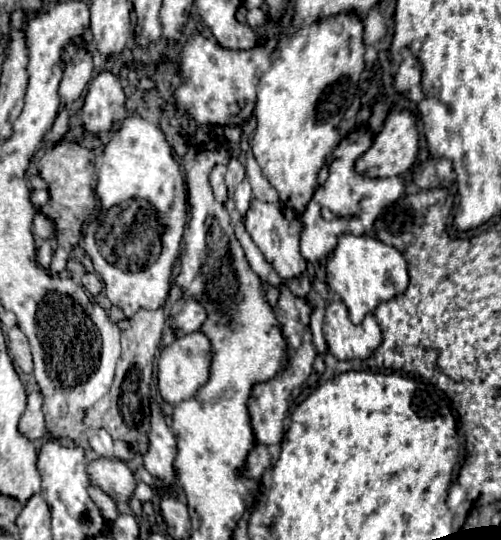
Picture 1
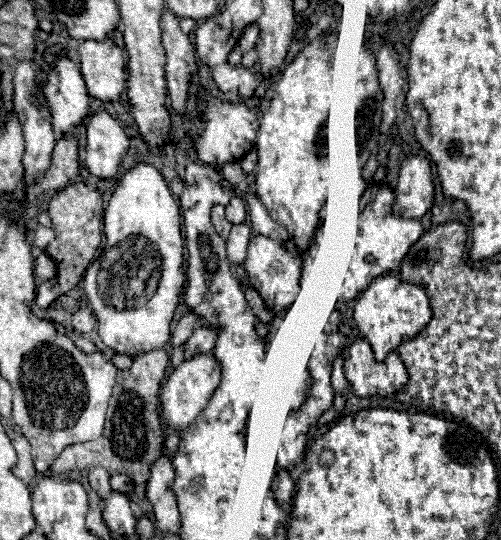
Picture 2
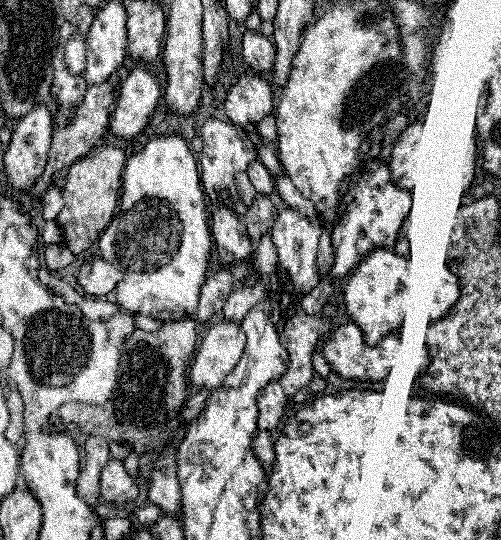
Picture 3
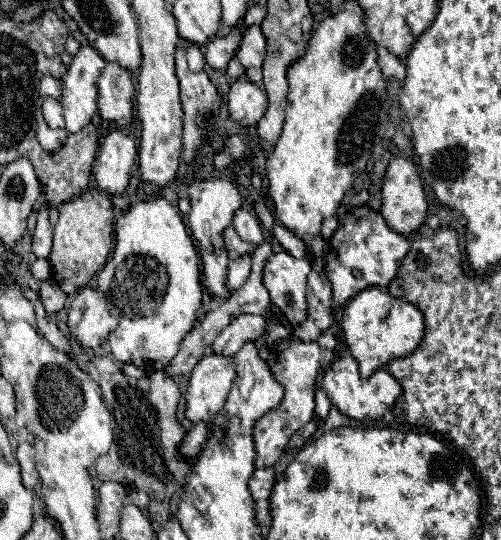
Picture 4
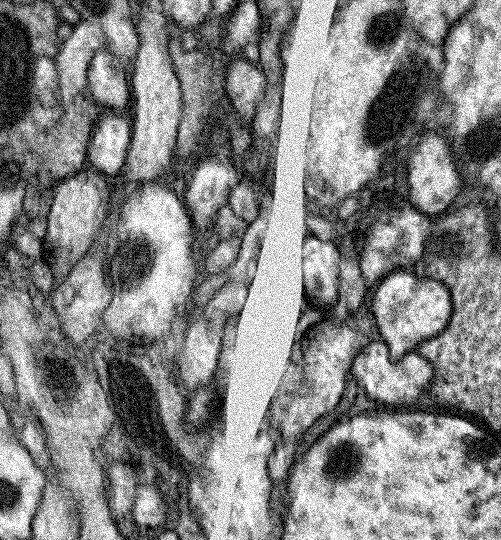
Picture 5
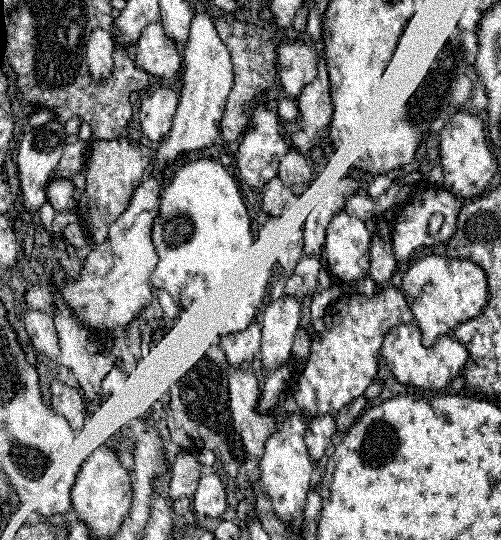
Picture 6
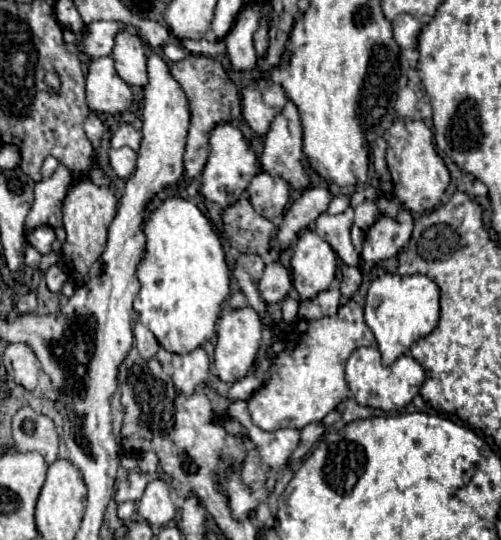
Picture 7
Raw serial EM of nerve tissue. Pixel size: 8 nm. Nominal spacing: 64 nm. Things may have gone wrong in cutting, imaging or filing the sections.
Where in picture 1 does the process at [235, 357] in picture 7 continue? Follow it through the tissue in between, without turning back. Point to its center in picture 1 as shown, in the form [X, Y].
[180, 371]

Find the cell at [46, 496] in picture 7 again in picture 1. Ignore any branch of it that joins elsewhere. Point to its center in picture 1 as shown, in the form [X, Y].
[34, 523]

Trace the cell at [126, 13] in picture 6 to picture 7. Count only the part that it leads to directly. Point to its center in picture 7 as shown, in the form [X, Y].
[98, 42]

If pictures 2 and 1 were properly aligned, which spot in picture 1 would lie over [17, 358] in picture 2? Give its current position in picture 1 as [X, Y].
[33, 309]

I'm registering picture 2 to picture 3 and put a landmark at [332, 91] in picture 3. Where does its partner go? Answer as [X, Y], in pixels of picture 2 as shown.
[312, 113]

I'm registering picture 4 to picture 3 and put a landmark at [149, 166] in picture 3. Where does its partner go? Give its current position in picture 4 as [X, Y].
[135, 219]

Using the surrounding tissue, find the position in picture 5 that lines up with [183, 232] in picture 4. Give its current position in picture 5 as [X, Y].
[176, 210]

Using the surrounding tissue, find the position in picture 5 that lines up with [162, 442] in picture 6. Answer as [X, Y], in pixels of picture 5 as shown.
[105, 456]

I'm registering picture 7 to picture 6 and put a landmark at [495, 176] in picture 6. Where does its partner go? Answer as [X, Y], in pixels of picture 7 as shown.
[446, 191]

